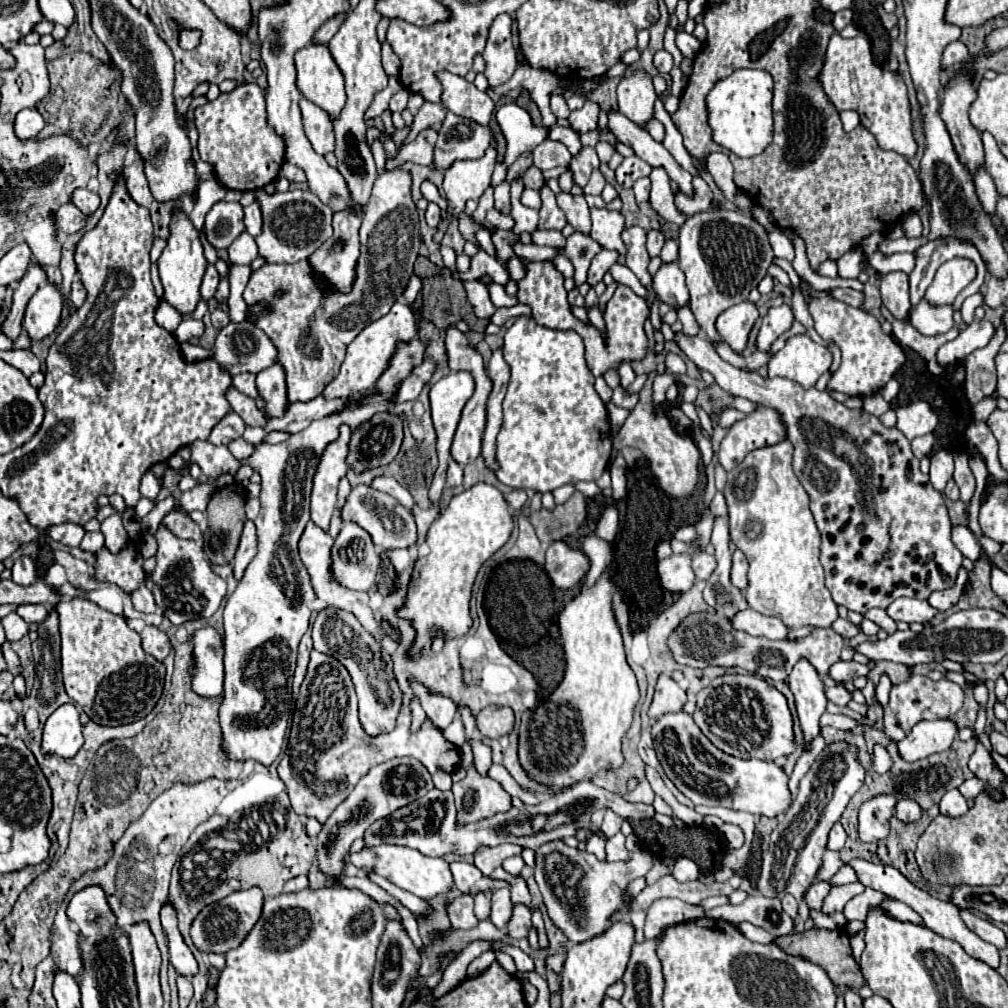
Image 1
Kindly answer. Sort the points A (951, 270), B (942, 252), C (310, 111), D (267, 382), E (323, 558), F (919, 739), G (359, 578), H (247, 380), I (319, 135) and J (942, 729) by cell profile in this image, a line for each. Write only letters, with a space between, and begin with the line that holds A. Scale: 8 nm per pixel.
A
B
C I
D
E
F J
G
H

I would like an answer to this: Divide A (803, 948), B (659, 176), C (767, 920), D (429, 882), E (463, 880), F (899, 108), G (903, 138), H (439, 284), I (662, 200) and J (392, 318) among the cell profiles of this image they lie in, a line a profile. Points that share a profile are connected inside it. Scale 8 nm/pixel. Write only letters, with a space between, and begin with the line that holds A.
A
B I
C
D
E
F G
H
J

